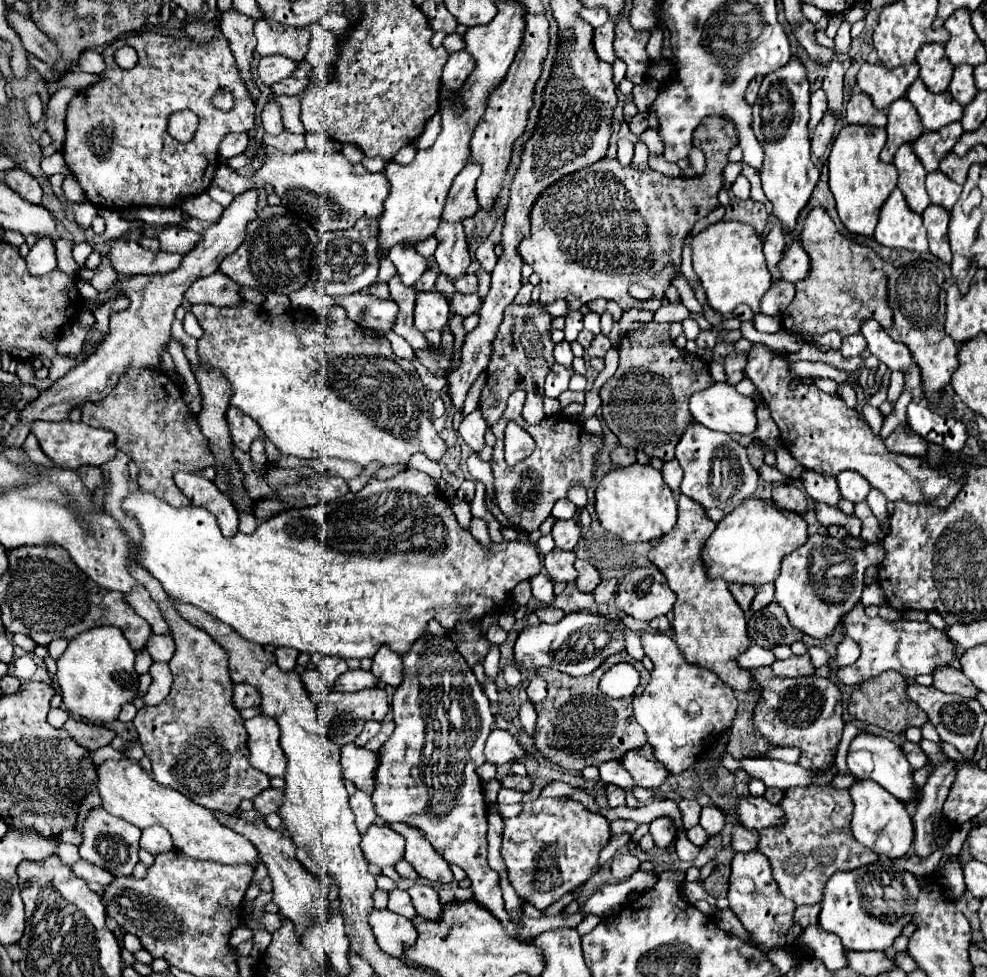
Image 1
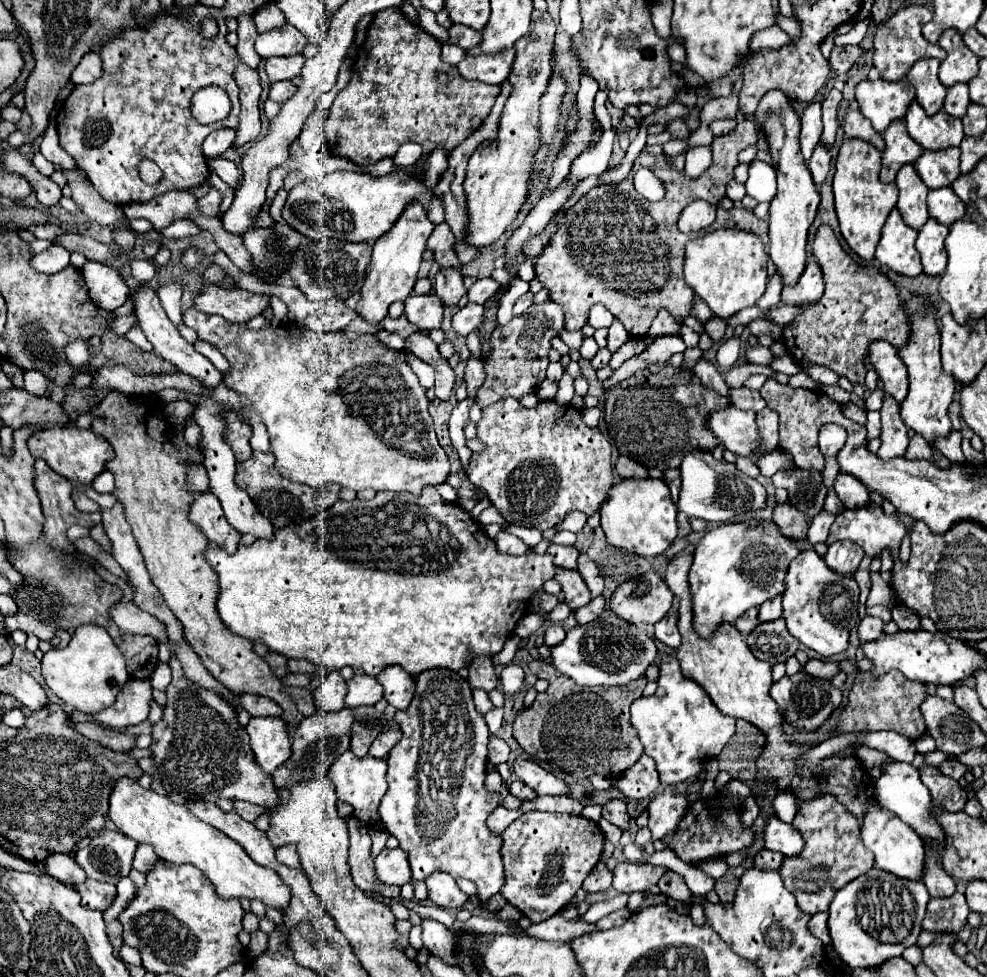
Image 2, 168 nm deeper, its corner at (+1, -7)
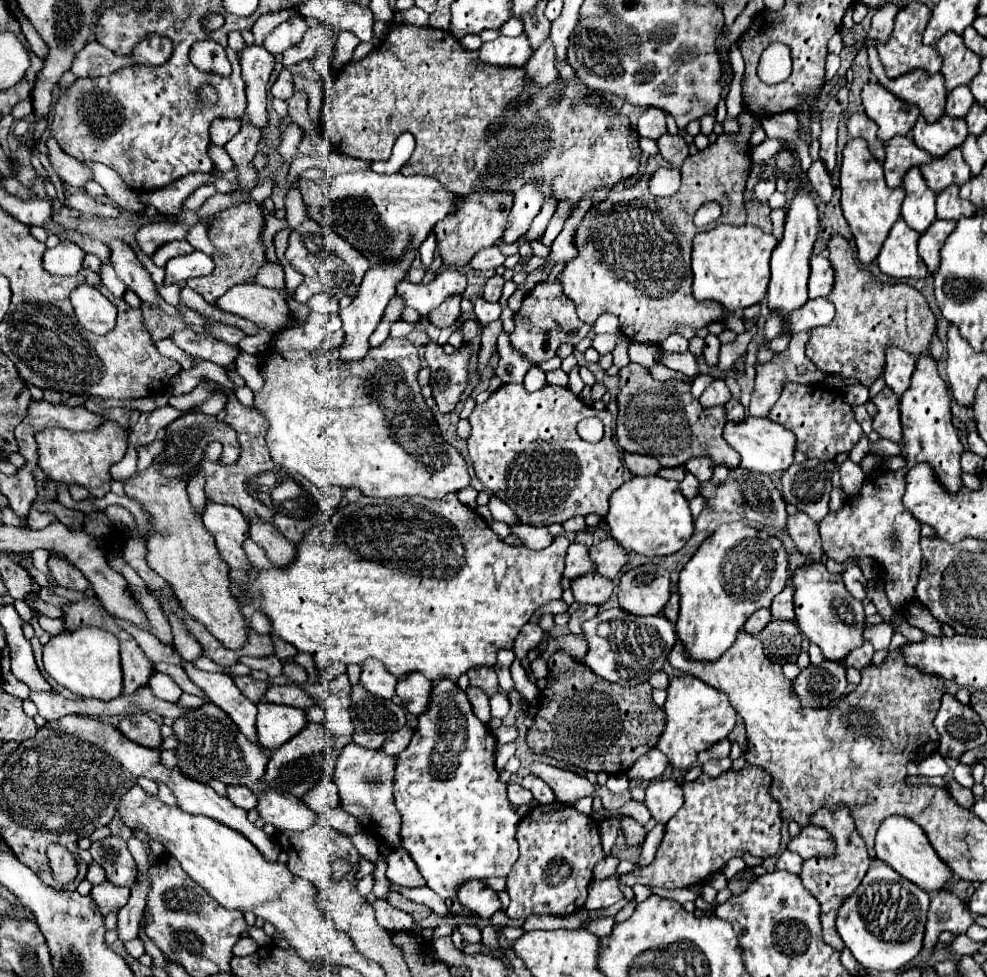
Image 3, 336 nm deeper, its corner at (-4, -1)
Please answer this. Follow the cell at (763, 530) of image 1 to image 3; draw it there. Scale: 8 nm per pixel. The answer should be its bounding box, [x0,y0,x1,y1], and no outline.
[676,522,788,662]

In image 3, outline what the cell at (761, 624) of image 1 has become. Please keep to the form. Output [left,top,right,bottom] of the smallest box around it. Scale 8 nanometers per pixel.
[758,620,802,666]

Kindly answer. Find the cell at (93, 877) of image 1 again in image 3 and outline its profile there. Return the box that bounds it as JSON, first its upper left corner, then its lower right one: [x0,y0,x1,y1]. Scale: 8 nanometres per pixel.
[90,882,130,916]

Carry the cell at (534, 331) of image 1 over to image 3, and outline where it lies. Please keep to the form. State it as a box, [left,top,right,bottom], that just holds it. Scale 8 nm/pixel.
[510,278,592,362]

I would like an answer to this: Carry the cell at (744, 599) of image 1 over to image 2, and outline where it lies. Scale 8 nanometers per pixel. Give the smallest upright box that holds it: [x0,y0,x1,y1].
[735,608,757,634]

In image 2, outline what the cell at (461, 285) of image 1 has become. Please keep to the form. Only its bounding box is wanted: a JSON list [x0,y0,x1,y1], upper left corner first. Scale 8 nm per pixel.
[467,278,499,304]

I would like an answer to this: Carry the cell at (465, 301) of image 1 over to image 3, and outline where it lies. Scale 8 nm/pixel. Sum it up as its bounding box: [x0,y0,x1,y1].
[474,298,502,326]

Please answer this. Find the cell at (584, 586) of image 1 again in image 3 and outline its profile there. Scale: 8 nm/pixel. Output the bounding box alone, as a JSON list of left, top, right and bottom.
[590,538,628,580]

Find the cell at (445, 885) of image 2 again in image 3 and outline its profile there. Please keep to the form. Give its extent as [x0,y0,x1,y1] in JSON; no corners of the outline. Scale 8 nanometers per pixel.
[458,882,500,918]

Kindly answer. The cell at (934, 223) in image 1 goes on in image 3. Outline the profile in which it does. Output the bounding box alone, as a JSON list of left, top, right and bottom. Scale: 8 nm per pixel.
[918,220,956,272]

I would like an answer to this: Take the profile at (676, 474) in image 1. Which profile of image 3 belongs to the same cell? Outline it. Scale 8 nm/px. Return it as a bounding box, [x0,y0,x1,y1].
[680,472,700,500]

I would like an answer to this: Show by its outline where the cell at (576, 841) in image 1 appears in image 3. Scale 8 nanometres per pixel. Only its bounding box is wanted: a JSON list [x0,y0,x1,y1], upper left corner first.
[506,804,606,916]

